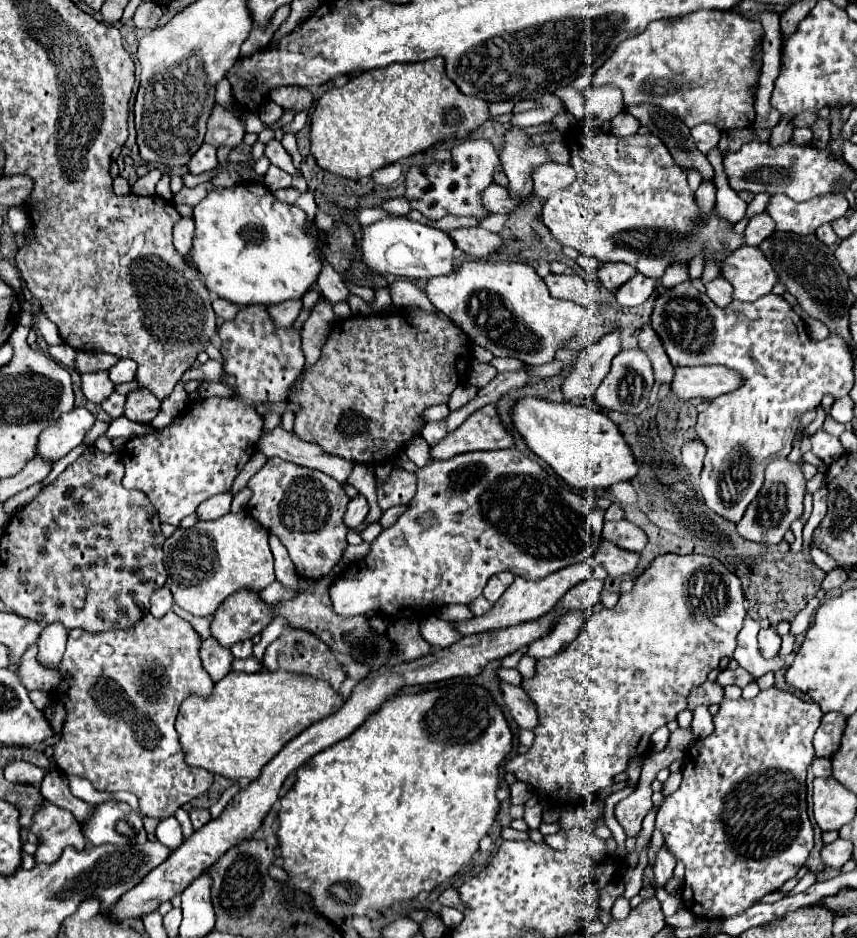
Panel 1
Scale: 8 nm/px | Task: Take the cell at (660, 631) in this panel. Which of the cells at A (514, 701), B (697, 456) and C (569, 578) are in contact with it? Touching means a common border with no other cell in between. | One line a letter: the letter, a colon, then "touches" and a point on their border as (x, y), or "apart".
A: touches (534, 704)
B: apart
C: apart

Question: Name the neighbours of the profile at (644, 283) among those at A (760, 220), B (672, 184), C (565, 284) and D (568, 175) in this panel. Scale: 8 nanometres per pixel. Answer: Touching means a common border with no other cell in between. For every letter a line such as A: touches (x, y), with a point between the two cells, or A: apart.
A: apart
B: touches (648, 276)
C: apart
D: apart

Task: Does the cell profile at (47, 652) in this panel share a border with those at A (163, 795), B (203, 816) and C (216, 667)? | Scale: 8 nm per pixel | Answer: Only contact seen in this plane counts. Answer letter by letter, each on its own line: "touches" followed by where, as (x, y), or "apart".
A: touches (64, 651)
B: apart
C: apart

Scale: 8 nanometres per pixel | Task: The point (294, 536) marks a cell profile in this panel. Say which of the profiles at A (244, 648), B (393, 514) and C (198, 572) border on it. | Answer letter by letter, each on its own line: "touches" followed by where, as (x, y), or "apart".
A: apart
B: apart
C: touches (257, 520)

